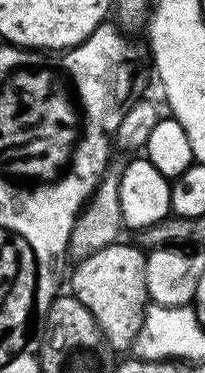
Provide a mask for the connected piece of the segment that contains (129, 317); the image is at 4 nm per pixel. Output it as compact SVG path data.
M117 241L82 262L70 275L70 287L80 305L94 314L98 328L106 336L113 352L133 348L136 340L142 335L142 318L146 315L148 296L145 283L147 252L133 242Z

